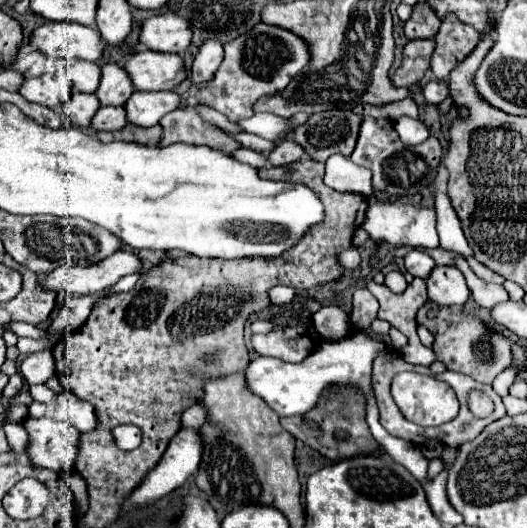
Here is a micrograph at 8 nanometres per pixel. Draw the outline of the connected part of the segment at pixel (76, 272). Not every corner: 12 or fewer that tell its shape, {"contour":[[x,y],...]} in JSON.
{"contour":[[132,251],[96,265],[58,267],[42,283],[74,295],[104,293],[142,269]]}

